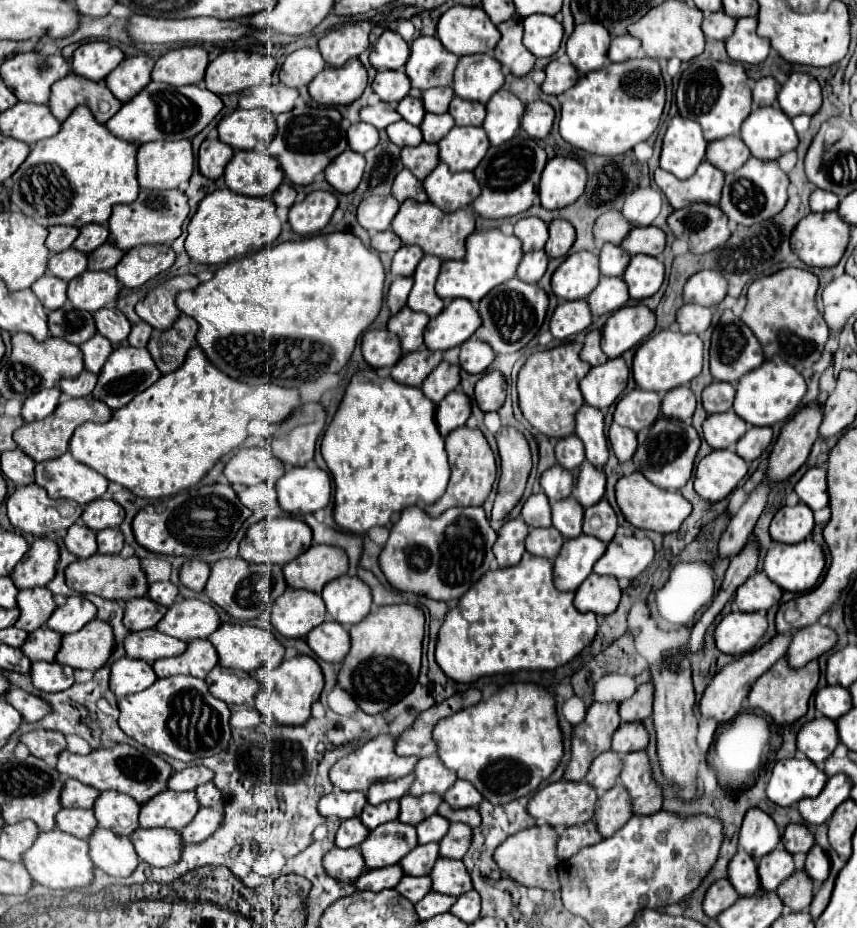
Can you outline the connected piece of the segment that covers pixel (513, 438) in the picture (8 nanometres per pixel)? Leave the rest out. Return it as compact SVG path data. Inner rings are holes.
M503 427L495 437L501 457L501 475L491 519L501 521L523 497L525 483L531 471L531 453L523 433L513 427Z

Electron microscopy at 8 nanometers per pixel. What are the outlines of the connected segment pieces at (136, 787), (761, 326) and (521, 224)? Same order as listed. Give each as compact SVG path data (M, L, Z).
M117 743L115 747L93 749L87 755L75 755L71 751L61 751L57 759L57 771L71 779L77 779L85 785L97 787L99 791L119 791L131 795L137 803L145 803L153 795L161 793L167 787L167 779L171 775L171 765L151 751L139 751L127 743Z
M795 267L781 269L749 285L747 305L741 313L741 321L755 333L767 359L779 355L787 363L803 363L803 367L811 367L819 361L829 339L829 329L823 315L815 307L817 285L817 277L811 271Z
M523 217L515 223L515 235L521 239L523 251L527 253L527 251L543 249L549 231L547 231L547 223L541 221L539 217Z

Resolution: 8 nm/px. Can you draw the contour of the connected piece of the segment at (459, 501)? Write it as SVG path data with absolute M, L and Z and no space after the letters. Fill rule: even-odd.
M459 427L455 431L451 431L451 435L447 435L445 439L445 451L449 455L449 465L451 465L451 479L447 485L445 495L433 503L427 505L425 511L435 517L441 515L443 511L451 509L451 507L469 507L469 505L483 505L483 501L487 499L495 479L497 479L497 465L495 465L495 455L487 443L487 439L483 437L483 433L479 429L469 429L469 427Z

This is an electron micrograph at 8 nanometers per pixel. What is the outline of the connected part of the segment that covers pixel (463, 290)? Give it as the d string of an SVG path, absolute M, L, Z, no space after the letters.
M499 229L475 231L467 237L467 255L459 261L443 261L437 279L437 295L445 301L463 297L471 303L479 303L493 287L515 277L515 269L523 257L521 243L515 235L505 235Z

